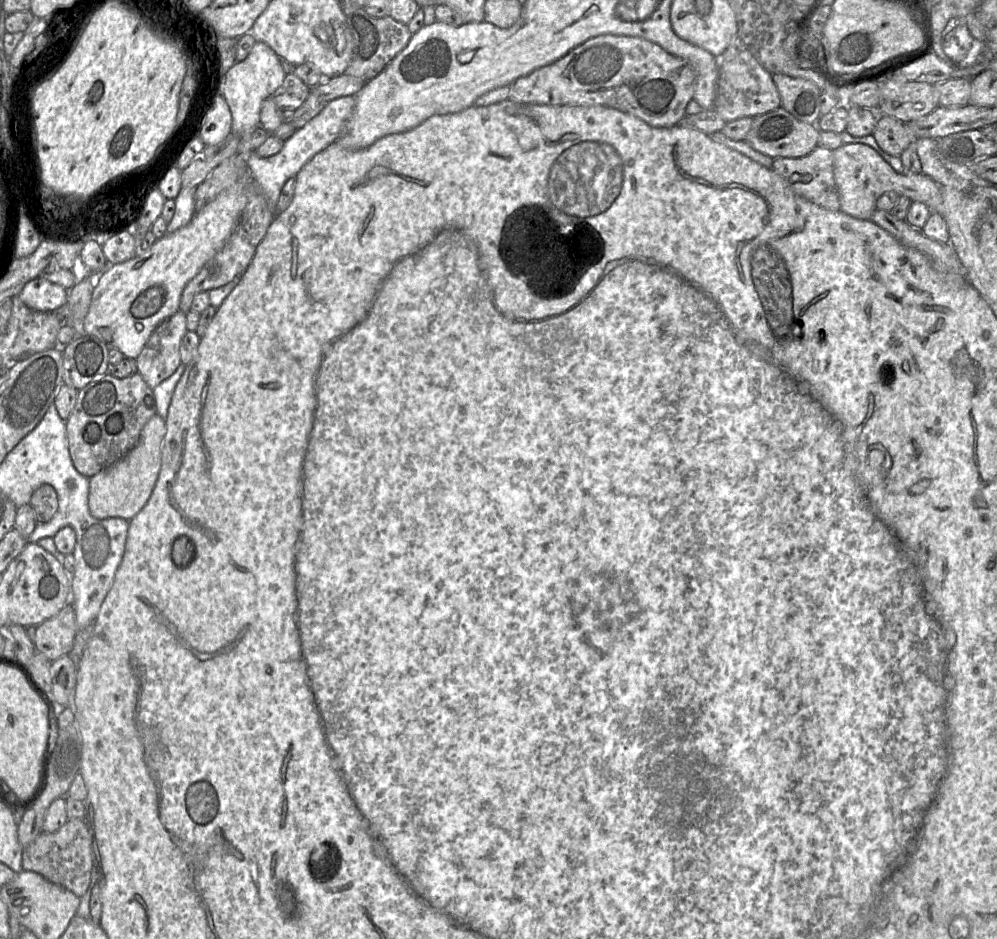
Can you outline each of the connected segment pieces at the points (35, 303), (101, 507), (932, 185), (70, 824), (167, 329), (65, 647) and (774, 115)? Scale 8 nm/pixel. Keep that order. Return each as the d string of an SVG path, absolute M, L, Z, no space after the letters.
M39 276L27 282L18 296L31 309L55 311L68 302L68 291Z
M153 415L141 431L136 445L114 465L89 478L88 507L97 519L112 517L130 521L145 506L161 468L161 447L166 434L165 420Z
M847 143L833 150L833 166L840 210L858 219L870 219L877 200L885 192L896 192L911 201L926 204L932 212L940 212L941 187L923 173L897 173L872 147L863 143Z
M68 819L57 831L42 831L33 841L23 848L22 868L40 874L51 883L83 896L91 882L93 870L91 835L86 819Z
M178 310L160 323L145 343L135 361L137 372L151 389L180 365L180 344L186 332L186 313Z
M68 603L57 615L36 627L33 644L37 652L52 662L71 652L76 634L74 608Z
M780 106L775 110L753 117L751 128L745 140L755 150L773 159L798 158L808 155L818 146L819 134L817 123L809 124L800 121Z

